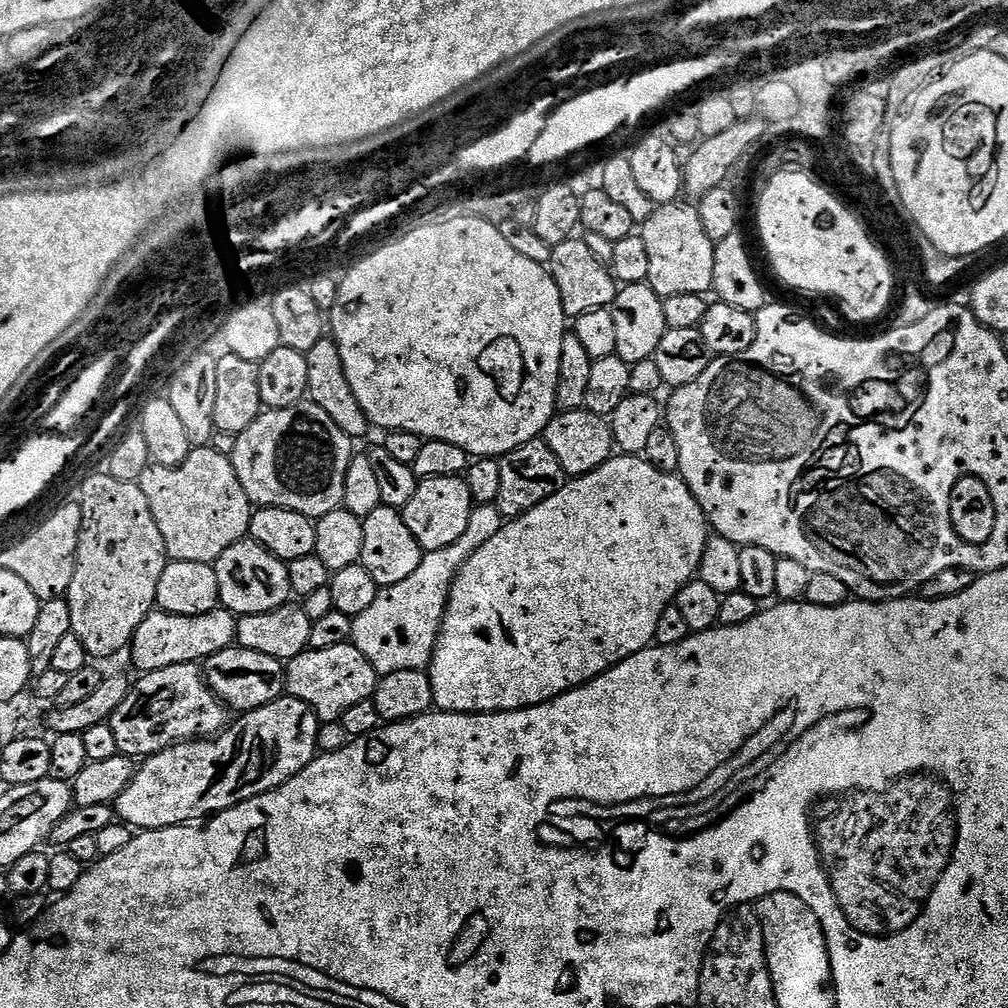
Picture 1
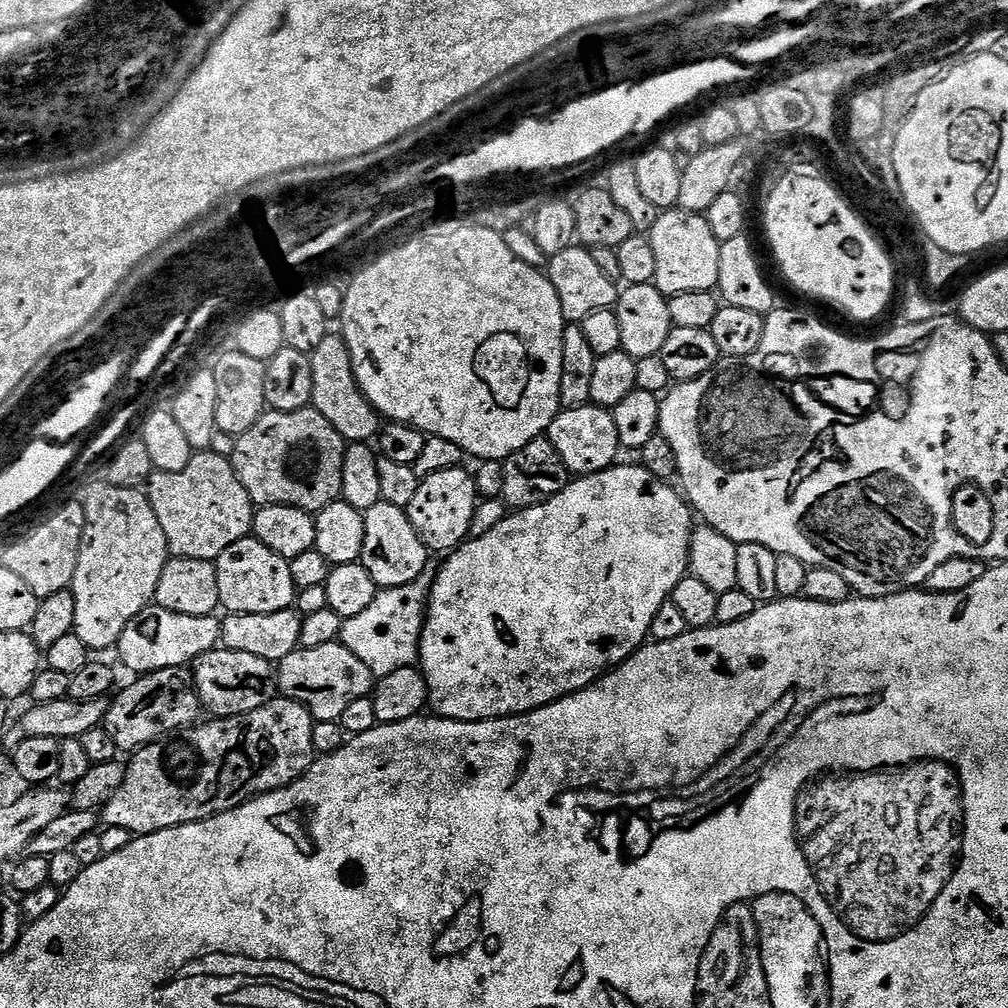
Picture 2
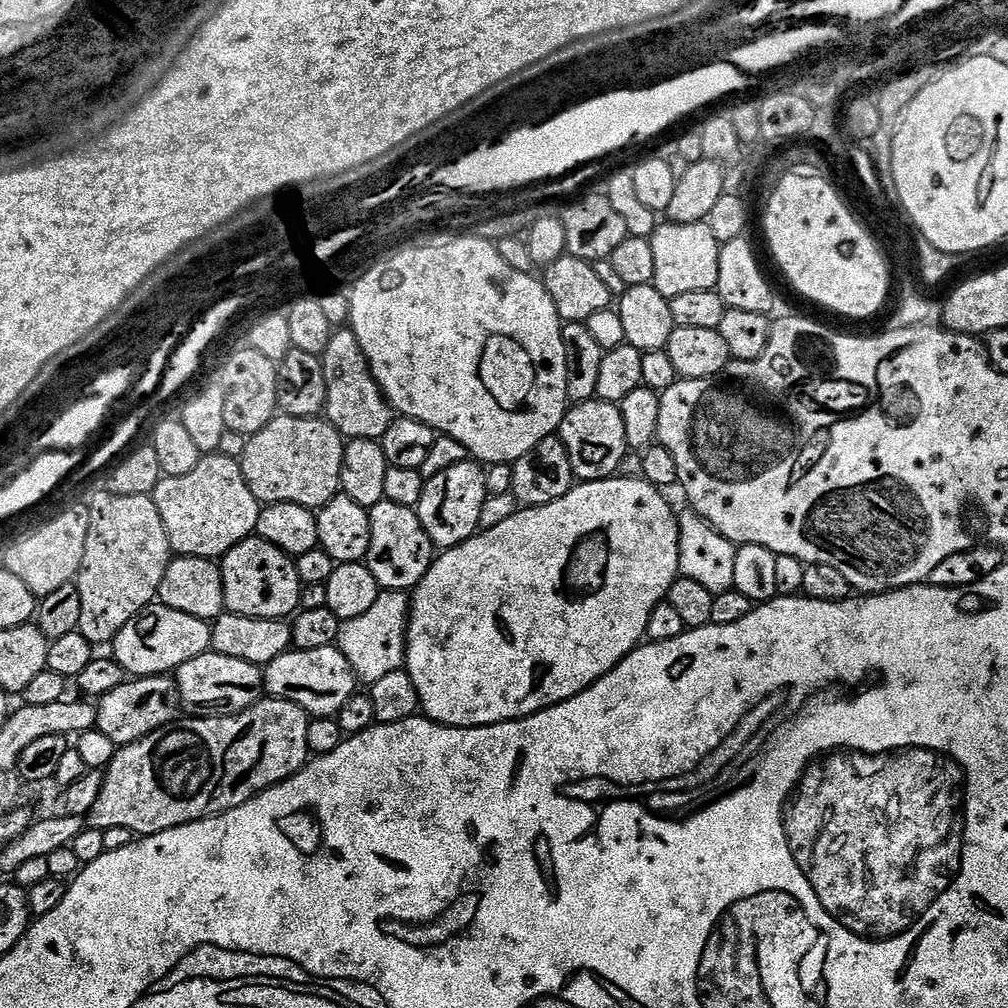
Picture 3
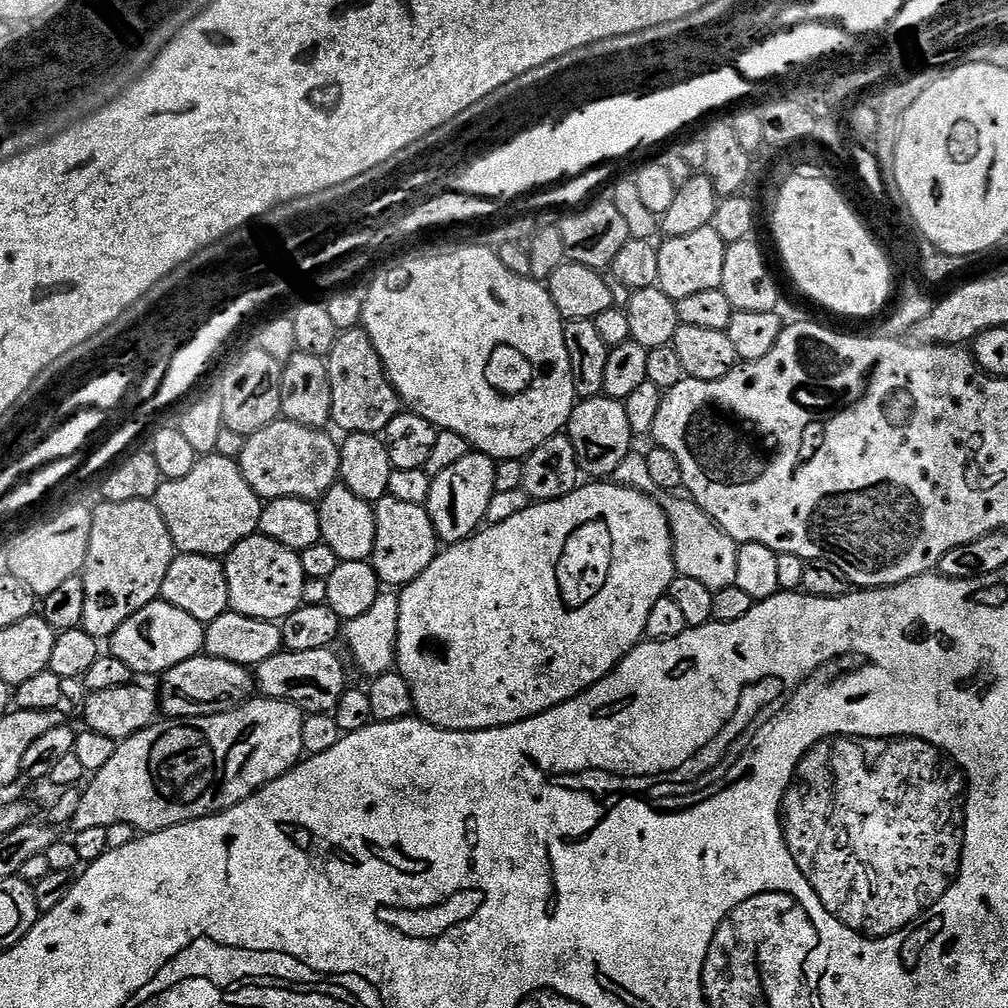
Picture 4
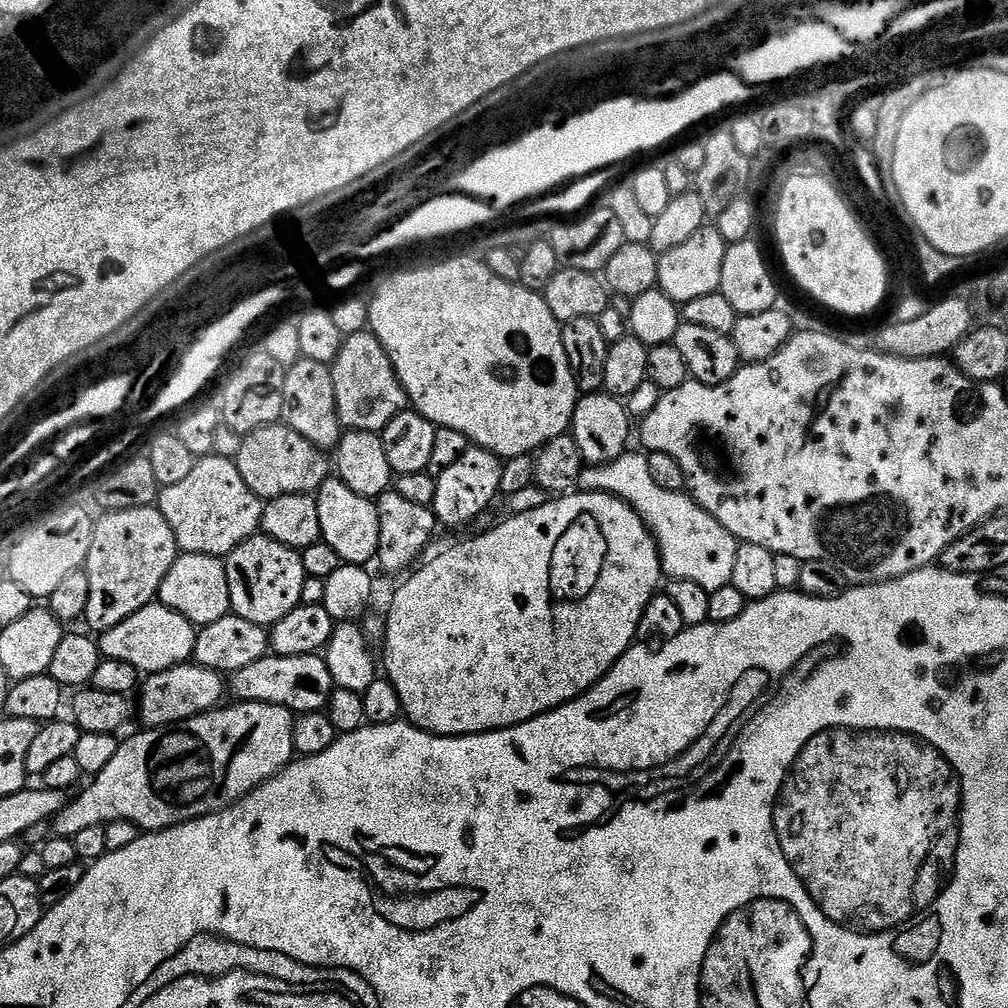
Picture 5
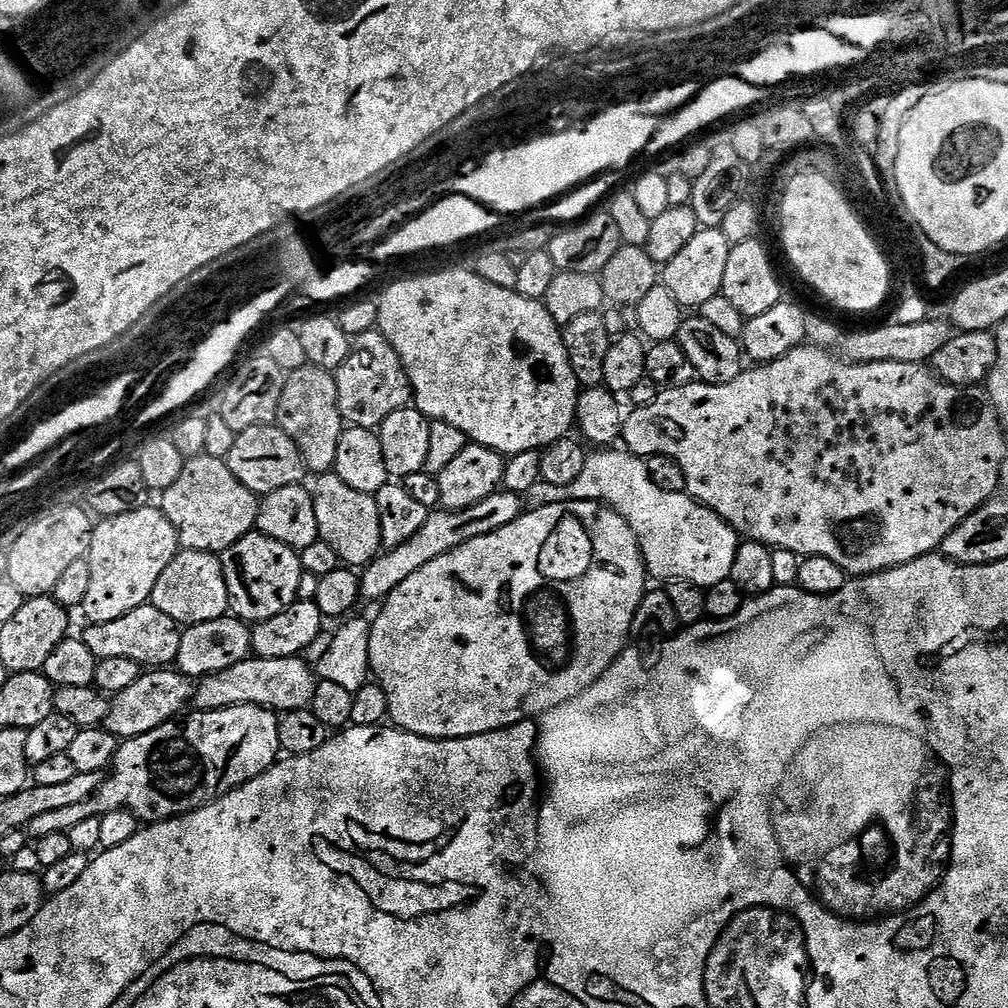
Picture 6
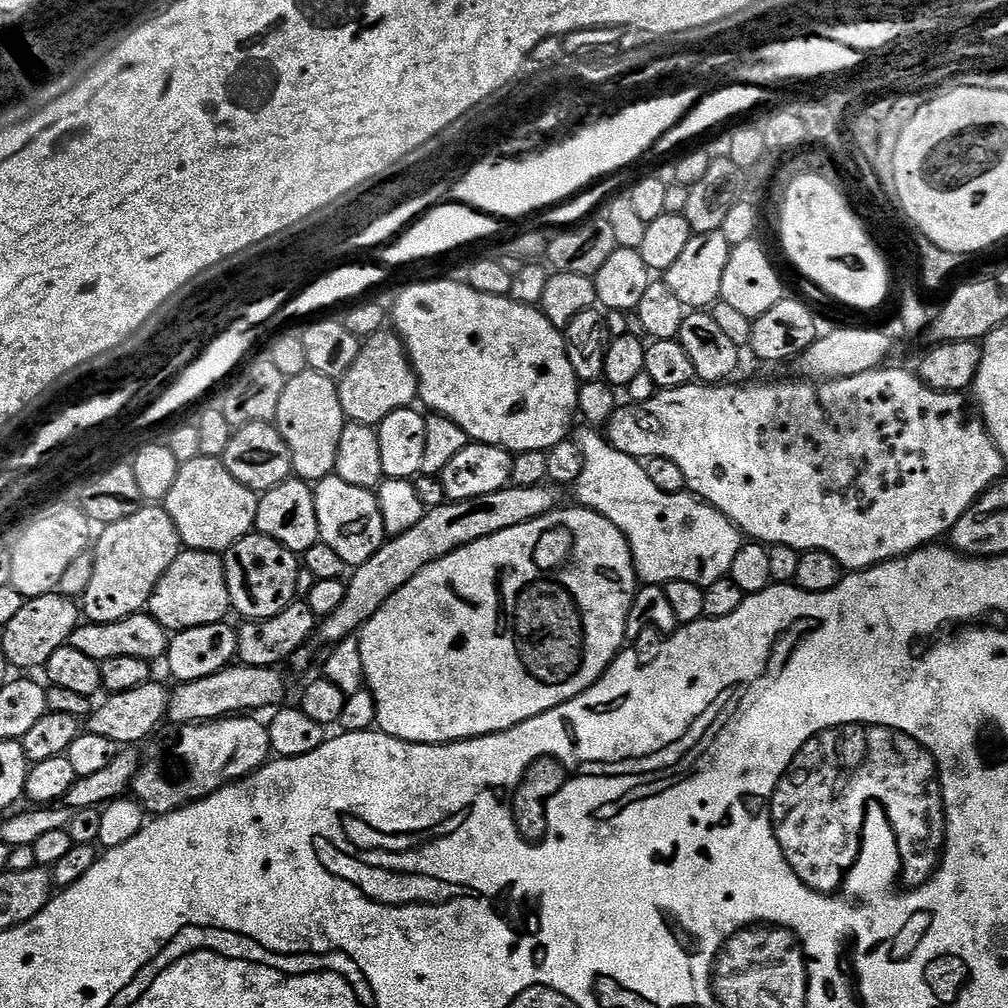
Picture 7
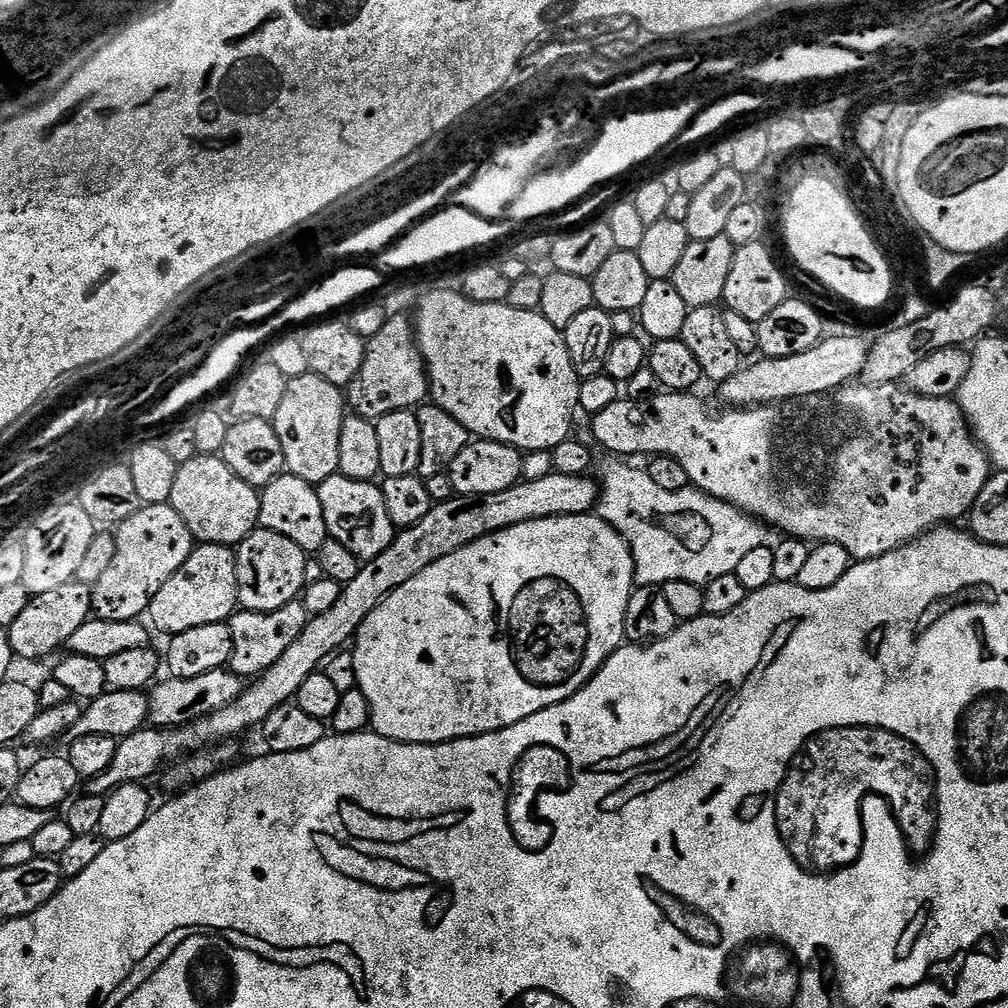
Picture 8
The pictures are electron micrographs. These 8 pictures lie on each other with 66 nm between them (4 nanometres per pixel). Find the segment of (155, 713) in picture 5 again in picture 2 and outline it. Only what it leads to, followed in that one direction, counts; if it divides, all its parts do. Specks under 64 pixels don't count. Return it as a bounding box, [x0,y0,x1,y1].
[191,646,277,718]

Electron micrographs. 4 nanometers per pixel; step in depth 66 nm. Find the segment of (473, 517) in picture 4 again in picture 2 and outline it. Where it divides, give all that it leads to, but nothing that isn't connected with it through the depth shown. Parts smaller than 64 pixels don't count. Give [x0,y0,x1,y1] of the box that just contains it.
[406,466,478,554]

